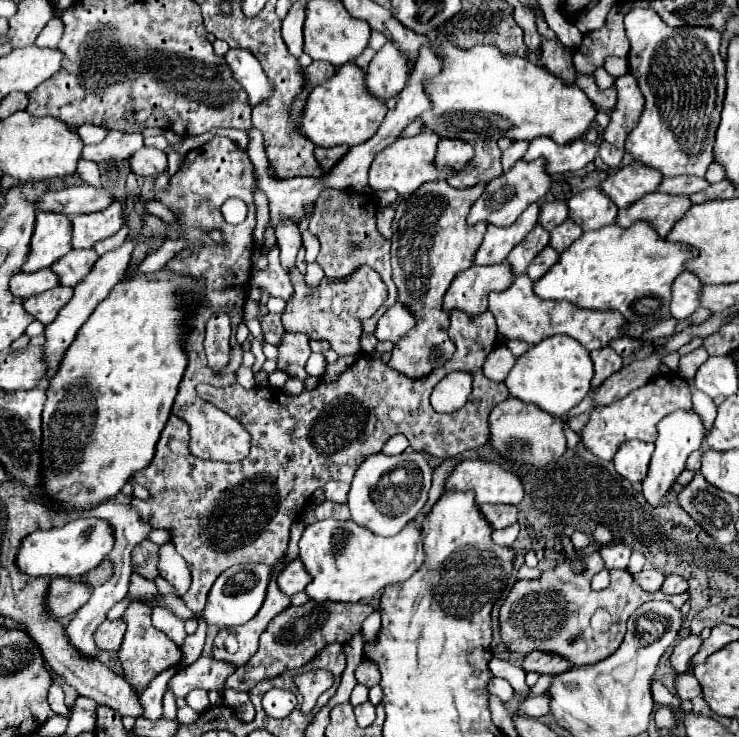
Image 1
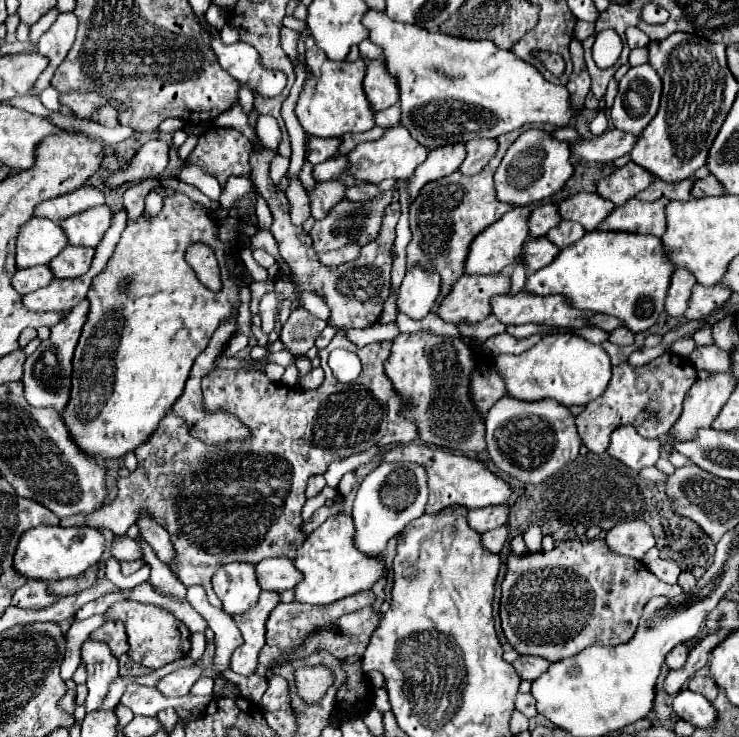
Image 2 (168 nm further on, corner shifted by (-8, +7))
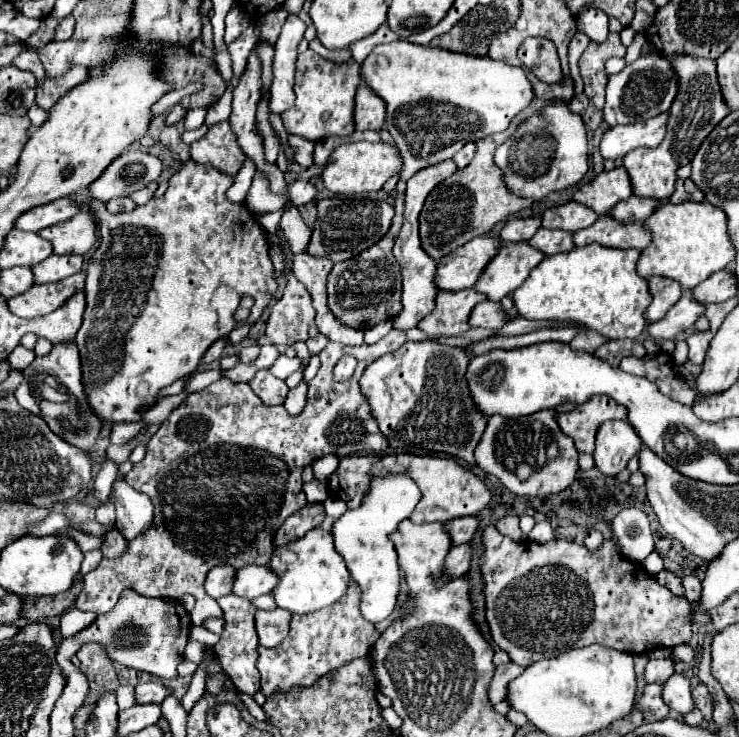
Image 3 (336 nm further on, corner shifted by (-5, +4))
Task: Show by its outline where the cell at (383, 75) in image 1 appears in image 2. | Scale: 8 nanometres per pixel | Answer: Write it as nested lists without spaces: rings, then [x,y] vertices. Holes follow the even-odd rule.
[[[374,60],[368,64],[368,72],[364,78],[364,94],[374,112],[386,110],[398,102],[398,84],[388,76],[382,60]]]

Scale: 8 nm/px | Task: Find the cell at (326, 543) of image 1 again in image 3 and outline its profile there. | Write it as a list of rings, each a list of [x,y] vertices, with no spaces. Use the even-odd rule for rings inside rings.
[[[321,527],[311,529],[305,537],[295,543],[277,547],[271,557],[269,567],[279,575],[279,587],[275,587],[273,597],[277,607],[283,607],[291,613],[311,613],[323,607],[337,603],[349,589],[351,575],[345,567],[343,557],[335,551],[333,533]]]

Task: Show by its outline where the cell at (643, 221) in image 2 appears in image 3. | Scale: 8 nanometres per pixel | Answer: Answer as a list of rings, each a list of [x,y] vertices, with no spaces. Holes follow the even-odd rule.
[[[601,215],[591,227],[573,233],[575,247],[583,247],[589,243],[599,243],[605,247],[635,247],[645,249],[651,245],[651,231],[643,221],[621,223],[611,215]]]

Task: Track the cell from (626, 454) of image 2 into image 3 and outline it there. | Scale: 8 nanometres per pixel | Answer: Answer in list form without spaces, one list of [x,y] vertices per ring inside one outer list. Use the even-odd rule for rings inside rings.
[[[607,421],[597,433],[597,449],[593,453],[595,465],[605,475],[617,475],[627,467],[629,459],[641,451],[641,447],[643,443],[629,423]]]

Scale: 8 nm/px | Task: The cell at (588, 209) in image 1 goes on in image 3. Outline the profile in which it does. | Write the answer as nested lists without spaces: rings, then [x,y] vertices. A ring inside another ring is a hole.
[[[569,201],[559,207],[551,207],[543,213],[543,227],[547,229],[563,229],[563,231],[579,231],[583,227],[589,227],[595,223],[599,215],[585,207],[583,203]]]

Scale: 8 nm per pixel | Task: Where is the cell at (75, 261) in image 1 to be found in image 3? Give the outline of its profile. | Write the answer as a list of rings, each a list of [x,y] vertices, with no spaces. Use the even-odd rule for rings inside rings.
[[[51,255],[33,267],[35,283],[55,283],[83,269],[81,255]]]

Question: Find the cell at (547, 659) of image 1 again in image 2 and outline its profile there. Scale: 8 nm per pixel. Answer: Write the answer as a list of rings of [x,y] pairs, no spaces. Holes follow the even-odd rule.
[[[518,656],[518,658],[512,662],[512,666],[514,666],[514,670],[518,672],[518,676],[520,676],[522,680],[532,682],[532,680],[536,680],[542,672],[546,672],[546,668],[548,668],[550,664],[548,664],[548,660],[538,658],[538,656]]]

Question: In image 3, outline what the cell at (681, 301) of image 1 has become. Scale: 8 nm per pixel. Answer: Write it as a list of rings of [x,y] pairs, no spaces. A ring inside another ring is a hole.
[[[651,277],[649,287],[651,287],[653,301],[651,301],[651,307],[647,307],[647,319],[661,321],[681,297],[681,285],[667,277]]]

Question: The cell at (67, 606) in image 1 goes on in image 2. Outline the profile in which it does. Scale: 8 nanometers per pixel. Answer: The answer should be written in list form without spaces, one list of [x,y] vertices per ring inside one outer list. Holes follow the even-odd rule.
[[[28,580],[24,586],[20,586],[12,596],[12,606],[26,608],[26,610],[40,610],[54,602],[56,598],[48,594],[48,584],[38,580]]]

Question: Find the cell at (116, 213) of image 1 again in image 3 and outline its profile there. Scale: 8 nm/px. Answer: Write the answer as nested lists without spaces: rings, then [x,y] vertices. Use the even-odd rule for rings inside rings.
[[[81,211],[79,215],[75,215],[73,219],[65,223],[51,225],[39,231],[39,235],[51,241],[53,253],[57,255],[69,255],[69,253],[87,255],[93,243],[97,241],[97,227],[95,227],[95,219],[91,217],[91,213]]]

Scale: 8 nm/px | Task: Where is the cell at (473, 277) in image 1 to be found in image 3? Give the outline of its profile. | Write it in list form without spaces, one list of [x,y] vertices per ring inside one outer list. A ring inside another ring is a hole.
[[[473,287],[463,291],[439,291],[435,311],[419,321],[419,329],[423,329],[429,337],[451,337],[465,333],[469,325],[469,315],[473,307],[485,301],[487,295],[477,293]]]

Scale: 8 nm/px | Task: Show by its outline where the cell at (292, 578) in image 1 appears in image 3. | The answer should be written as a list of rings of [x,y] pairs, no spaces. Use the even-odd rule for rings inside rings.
[[[247,565],[237,571],[235,577],[235,595],[257,599],[265,593],[271,593],[279,585],[279,577],[267,565]]]

